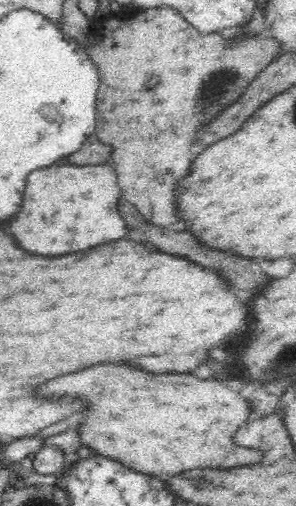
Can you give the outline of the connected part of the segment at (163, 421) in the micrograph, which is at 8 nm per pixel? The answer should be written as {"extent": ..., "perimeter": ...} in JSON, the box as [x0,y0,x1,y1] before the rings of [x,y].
{"extent":[40,366,264,476],"perimeter":[[[94,366],[94,368],[88,368],[88,370],[82,370],[82,372],[76,372],[76,374],[70,374],[70,376],[62,376],[58,380],[52,380],[48,382],[46,386],[40,386],[40,396],[76,396],[76,398],[84,398],[88,404],[90,404],[90,410],[84,412],[84,422],[80,426],[80,444],[91,448],[91,454],[104,454],[108,458],[116,458],[118,462],[130,466],[132,470],[138,470],[138,472],[144,472],[144,474],[152,474],[152,476],[158,476],[158,474],[178,474],[178,472],[184,472],[184,470],[194,470],[194,468],[236,468],[236,466],[250,466],[250,464],[256,464],[260,462],[264,456],[260,450],[252,450],[252,448],[242,448],[242,446],[236,446],[234,444],[234,434],[238,432],[238,428],[248,420],[250,416],[250,404],[248,400],[244,400],[240,396],[240,390],[232,390],[226,382],[220,382],[220,380],[200,380],[192,374],[178,374],[178,372],[170,372],[168,376],[166,374],[152,374],[152,372],[146,372],[146,370],[140,370],[140,368],[134,368],[134,366]]]}

